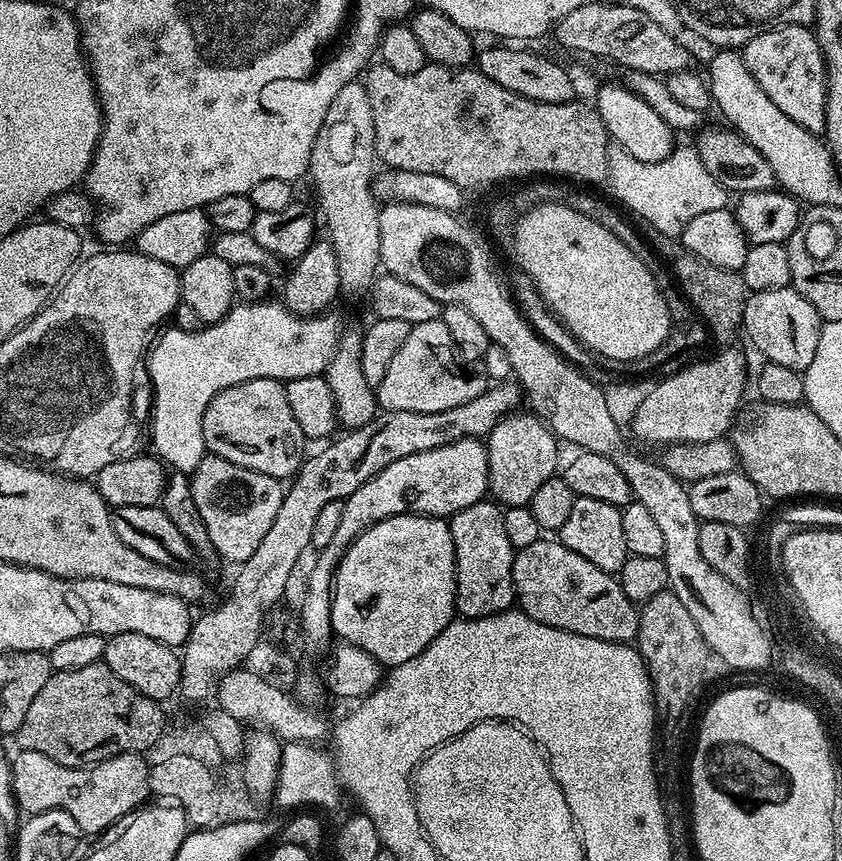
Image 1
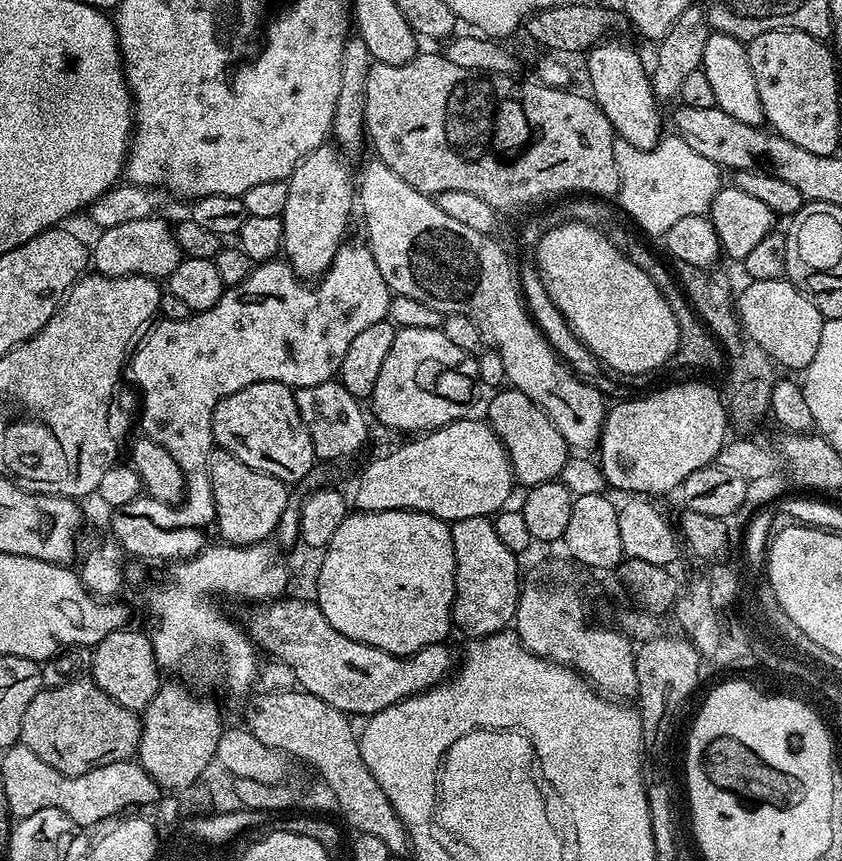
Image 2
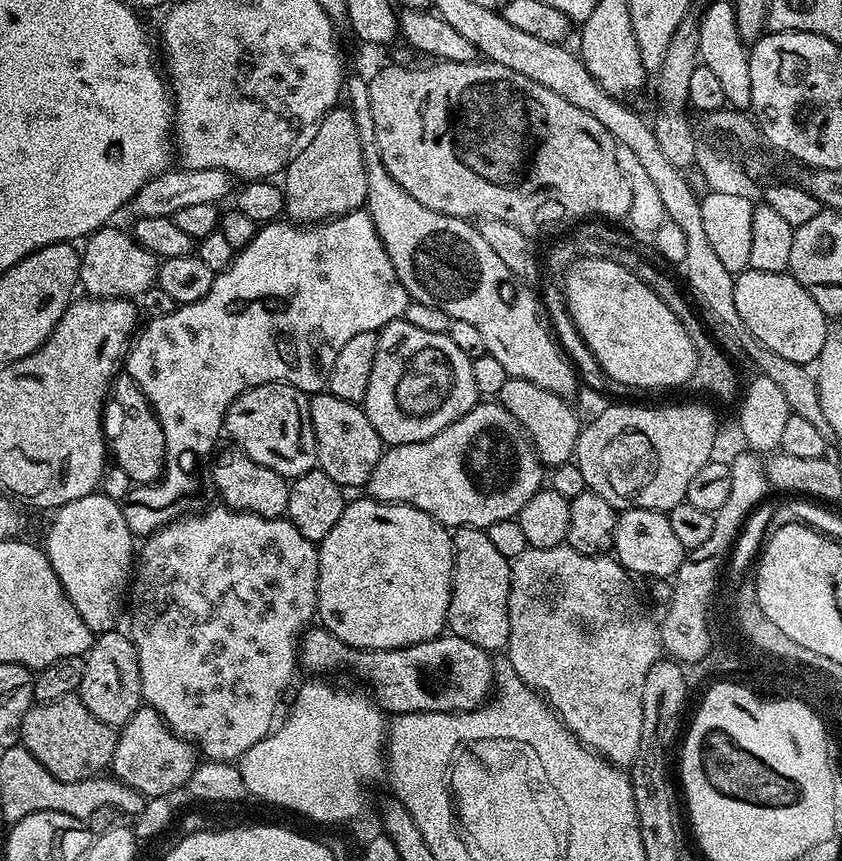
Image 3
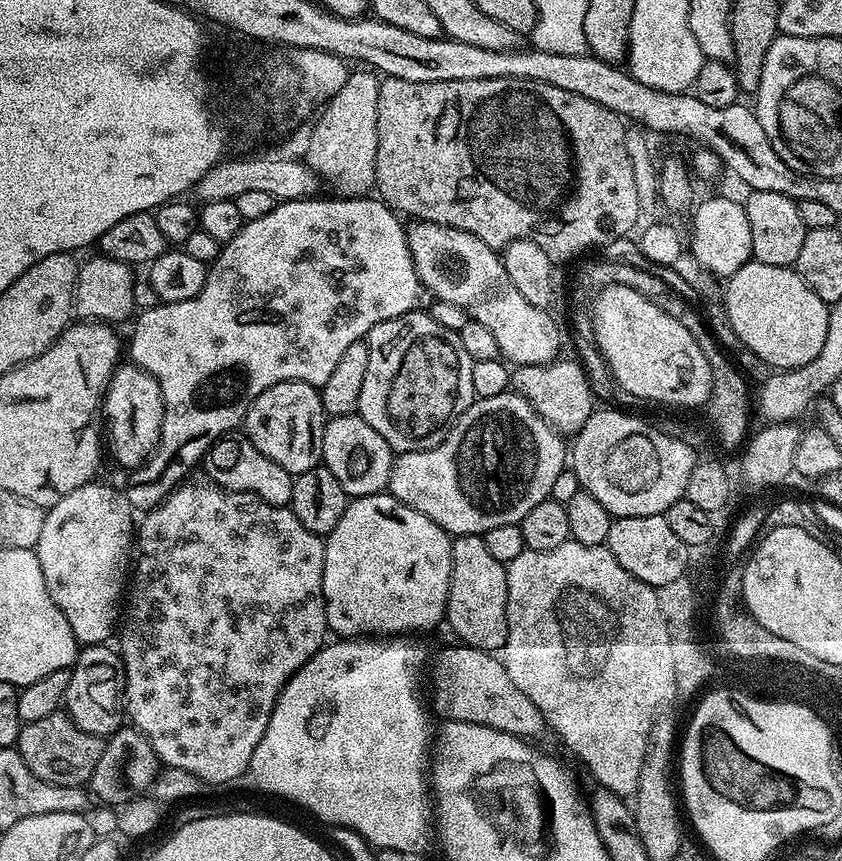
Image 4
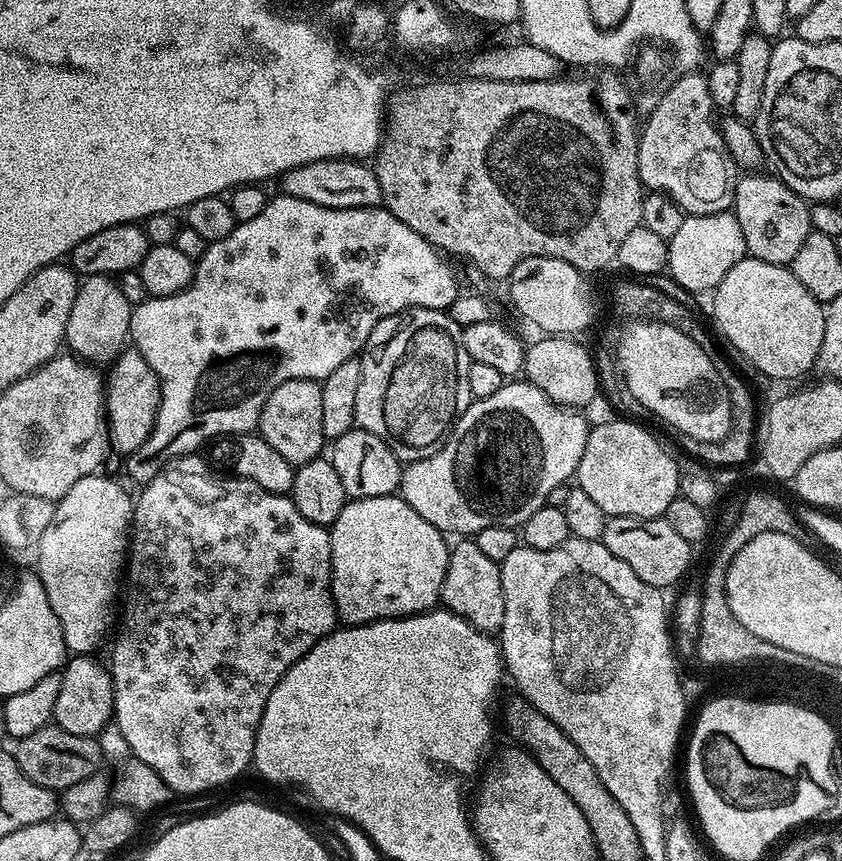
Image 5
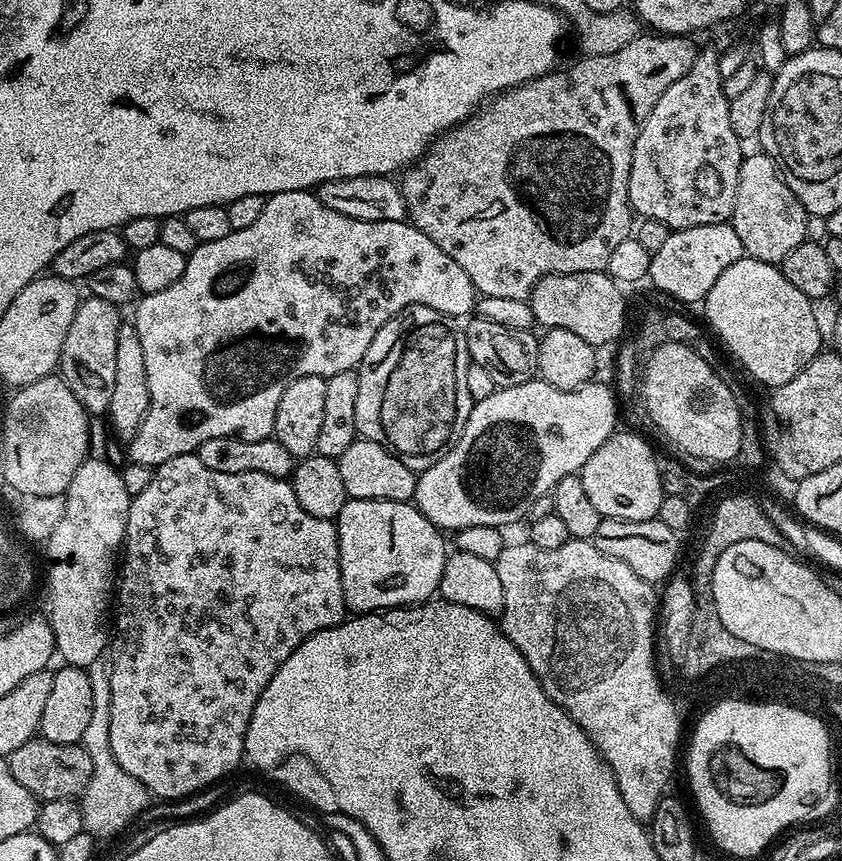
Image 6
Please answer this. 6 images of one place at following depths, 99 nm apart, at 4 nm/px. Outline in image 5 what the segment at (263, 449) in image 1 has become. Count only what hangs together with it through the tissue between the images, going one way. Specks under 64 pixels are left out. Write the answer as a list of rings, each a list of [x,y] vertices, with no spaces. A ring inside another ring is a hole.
[[[315,380],[282,382],[282,386],[275,388],[270,398],[266,398],[266,406],[262,406],[258,434],[263,440],[270,442],[270,446],[274,446],[274,450],[278,450],[278,454],[282,454],[282,458],[286,458],[286,462],[290,462],[293,466],[317,459],[323,453],[320,451],[323,448],[325,451],[326,448],[326,441],[322,434],[320,384]]]

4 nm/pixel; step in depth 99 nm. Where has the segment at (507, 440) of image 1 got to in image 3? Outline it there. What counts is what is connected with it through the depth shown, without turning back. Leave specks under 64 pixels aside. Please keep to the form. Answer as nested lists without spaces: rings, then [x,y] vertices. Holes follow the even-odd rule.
[[[508,379],[506,386],[502,386],[498,403],[510,414],[514,414],[517,425],[527,432],[528,439],[536,448],[541,464],[555,466],[569,463],[575,457],[576,443],[580,437],[582,420],[576,417],[565,397],[554,394],[550,390],[542,390],[534,382]]]

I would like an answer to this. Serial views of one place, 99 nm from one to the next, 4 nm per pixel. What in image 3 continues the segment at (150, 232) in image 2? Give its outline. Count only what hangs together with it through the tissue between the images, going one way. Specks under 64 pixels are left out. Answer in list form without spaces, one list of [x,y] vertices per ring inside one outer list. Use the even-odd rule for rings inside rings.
[[[105,225],[85,239],[80,252],[79,287],[85,288],[88,296],[115,300],[140,298],[148,288],[157,283],[158,257],[150,250],[142,248],[129,231],[122,231],[113,226]]]

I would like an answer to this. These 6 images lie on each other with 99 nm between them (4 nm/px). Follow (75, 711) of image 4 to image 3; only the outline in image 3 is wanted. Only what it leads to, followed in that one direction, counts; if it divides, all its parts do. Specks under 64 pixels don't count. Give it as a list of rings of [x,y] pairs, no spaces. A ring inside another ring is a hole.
[[[120,630],[101,632],[84,656],[84,673],[78,689],[80,701],[102,722],[123,726],[142,706],[142,678],[138,670],[138,654],[131,639]]]

